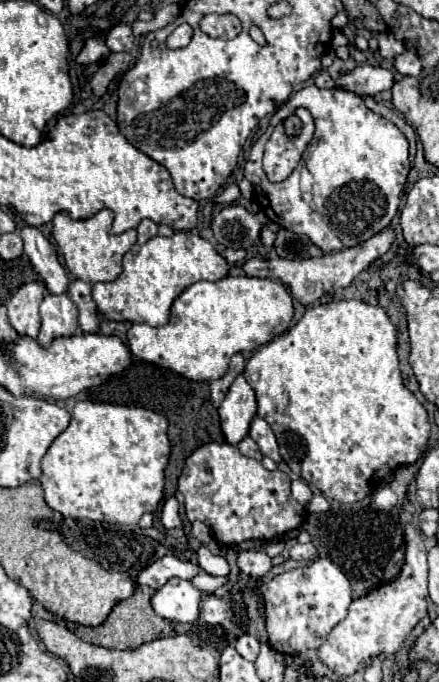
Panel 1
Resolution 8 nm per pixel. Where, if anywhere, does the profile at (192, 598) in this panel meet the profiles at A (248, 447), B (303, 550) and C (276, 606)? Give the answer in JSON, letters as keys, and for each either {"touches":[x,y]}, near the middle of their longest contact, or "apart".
{"A":"apart","B":"apart","C":"apart"}

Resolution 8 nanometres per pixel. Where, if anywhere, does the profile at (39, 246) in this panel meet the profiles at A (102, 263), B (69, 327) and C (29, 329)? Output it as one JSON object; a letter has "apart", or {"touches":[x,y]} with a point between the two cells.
{"A":{"touches":[64,267]},"B":{"touches":[56,294]},"C":{"touches":[45,285]}}

